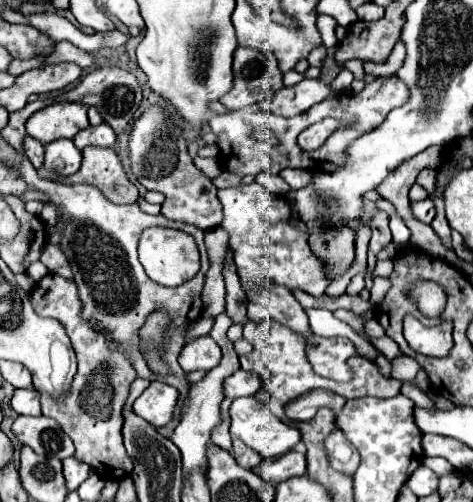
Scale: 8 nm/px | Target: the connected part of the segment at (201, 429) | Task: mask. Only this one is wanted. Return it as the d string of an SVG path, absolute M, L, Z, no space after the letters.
M220 313L216 317L216 323L214 323L214 327L210 331L210 337L220 345L220 349L222 349L222 361L212 371L208 371L202 381L192 385L190 395L188 395L188 405L186 405L186 409L182 413L182 419L180 419L180 423L178 423L178 427L174 429L174 435L172 435L174 445L182 453L184 479L188 479L190 471L206 469L206 465L208 465L208 449L210 449L210 445L214 445L212 443L212 431L222 423L222 415L220 415L220 403L224 399L224 387L222 387L222 383L224 383L224 379L228 375L232 375L234 371L240 369L238 353L236 353L232 341L226 337L226 331L228 331L230 325L232 325L232 319L226 313Z

